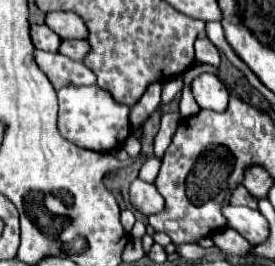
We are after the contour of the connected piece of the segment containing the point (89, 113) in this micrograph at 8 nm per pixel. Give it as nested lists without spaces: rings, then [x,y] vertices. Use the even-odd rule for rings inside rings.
[[[66,85],[58,89],[58,131],[70,143],[96,151],[96,153],[110,153],[120,149],[124,141],[132,135],[130,131],[130,107],[116,101],[110,91],[100,89],[98,85]]]

